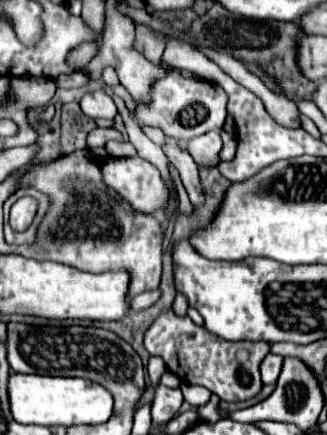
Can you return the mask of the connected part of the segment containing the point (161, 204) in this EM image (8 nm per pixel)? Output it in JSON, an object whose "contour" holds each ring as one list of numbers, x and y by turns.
{"contour":[[107,157,101,163,103,183,107,189,115,191,123,201,127,201,135,211,153,215,157,211,165,211,169,203,169,187,165,185,159,169,141,157]]}

